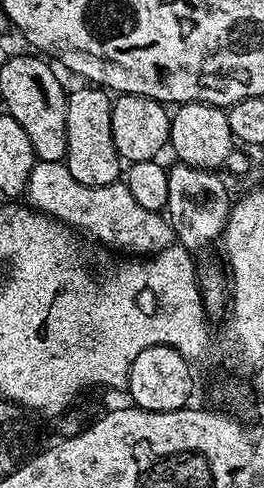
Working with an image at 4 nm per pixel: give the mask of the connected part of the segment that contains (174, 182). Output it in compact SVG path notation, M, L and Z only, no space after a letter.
M179 162L173 165L168 168L166 219L172 226L175 239L189 252L196 254L199 248L208 248L223 237L234 200L228 197L228 188L219 171Z

